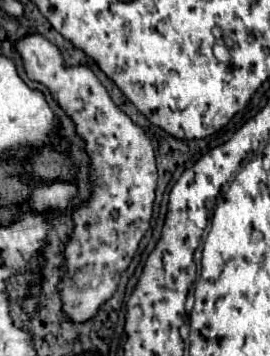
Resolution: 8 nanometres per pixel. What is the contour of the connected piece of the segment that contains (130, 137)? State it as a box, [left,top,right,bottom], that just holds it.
[17,34,157,322]

